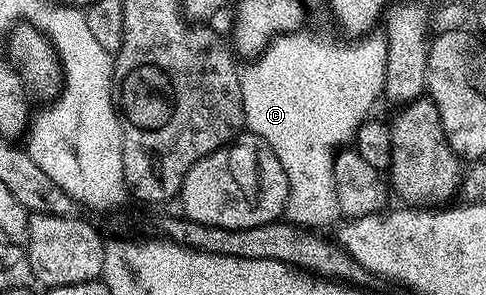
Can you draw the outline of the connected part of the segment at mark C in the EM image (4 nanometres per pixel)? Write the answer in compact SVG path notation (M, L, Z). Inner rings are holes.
M381 31L345 39L349 41L336 41L333 37L305 32L281 34L262 51L260 57L250 60L246 64L249 66L241 69L241 94L245 129L275 151L275 159L279 159L279 163L283 163L283 171L287 171L290 187L313 185L302 191L297 209L288 210L288 220L294 225L317 231L322 228L320 225L329 225L336 217L342 216L339 199L332 189L335 159L339 150L356 138L358 127L372 114L369 112L377 97L379 101L382 96L387 71L387 39Z

